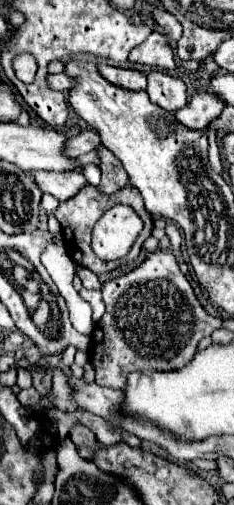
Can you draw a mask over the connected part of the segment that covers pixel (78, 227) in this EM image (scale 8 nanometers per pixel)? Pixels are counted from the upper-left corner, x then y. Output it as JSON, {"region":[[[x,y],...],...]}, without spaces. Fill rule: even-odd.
{"region":[[[130,184],[124,186],[122,190],[114,192],[114,194],[102,194],[102,192],[100,192],[98,188],[94,188],[94,186],[84,186],[82,190],[78,190],[78,194],[74,194],[74,198],[68,198],[66,202],[60,202],[60,206],[58,206],[58,210],[54,212],[54,216],[56,216],[56,220],[58,220],[60,226],[62,226],[62,234],[64,234],[64,242],[66,242],[68,254],[74,258],[76,264],[80,264],[80,266],[92,270],[92,272],[98,274],[98,276],[100,276],[102,272],[110,272],[110,270],[114,270],[114,268],[118,268],[118,266],[124,266],[124,264],[136,260],[138,254],[140,254],[140,248],[142,248],[144,240],[146,240],[146,238],[150,236],[150,232],[152,232],[152,218],[150,218],[150,214],[148,214],[146,208],[144,208],[142,196],[140,196],[140,192],[138,192],[134,186],[130,186]],[[116,204],[128,204],[128,206],[132,206],[132,208],[136,210],[136,214],[144,220],[144,230],[142,230],[142,234],[136,238],[136,242],[134,242],[134,246],[132,246],[132,250],[130,250],[128,256],[124,256],[122,260],[104,262],[104,260],[100,260],[100,258],[92,252],[92,248],[90,248],[92,228],[94,228],[94,224],[100,220],[100,216],[102,216],[106,210],[110,210],[112,206],[116,206]],[[74,246],[82,252],[82,256],[74,256]]]}

